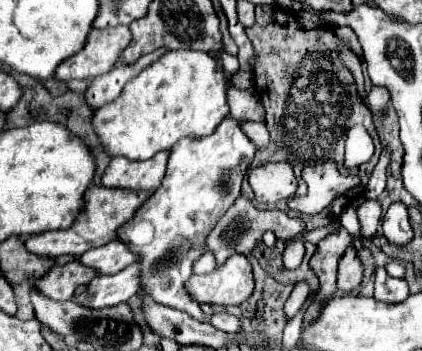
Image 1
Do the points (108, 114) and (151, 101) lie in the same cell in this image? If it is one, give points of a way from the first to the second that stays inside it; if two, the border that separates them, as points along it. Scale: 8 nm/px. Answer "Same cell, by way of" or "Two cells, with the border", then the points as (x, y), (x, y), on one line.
Same cell, by way of (142, 98)

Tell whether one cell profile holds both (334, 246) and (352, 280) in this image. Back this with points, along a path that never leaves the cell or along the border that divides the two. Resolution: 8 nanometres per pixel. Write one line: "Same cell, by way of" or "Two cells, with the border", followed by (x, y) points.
Two cells, with the border (338, 290), (336, 282), (339, 261), (341, 260), (341, 257), (345, 254), (345, 251), (352, 245)

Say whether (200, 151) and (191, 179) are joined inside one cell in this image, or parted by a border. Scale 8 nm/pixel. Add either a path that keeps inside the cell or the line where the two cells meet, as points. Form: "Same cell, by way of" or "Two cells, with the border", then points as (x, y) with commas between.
Same cell, by way of (198, 165)

